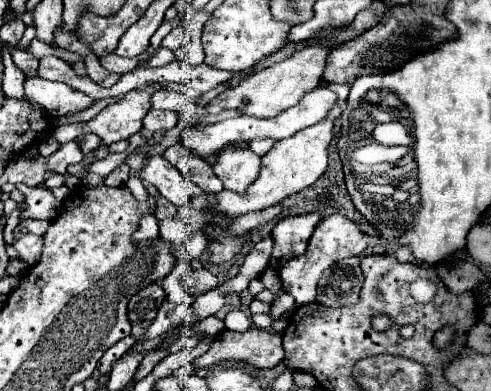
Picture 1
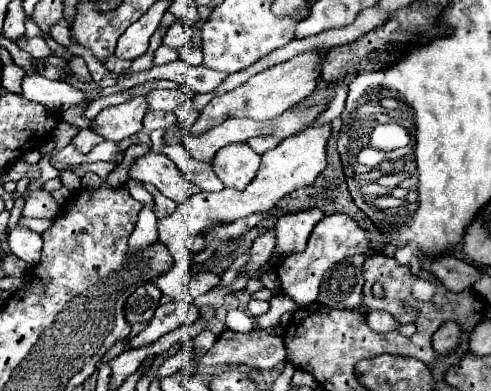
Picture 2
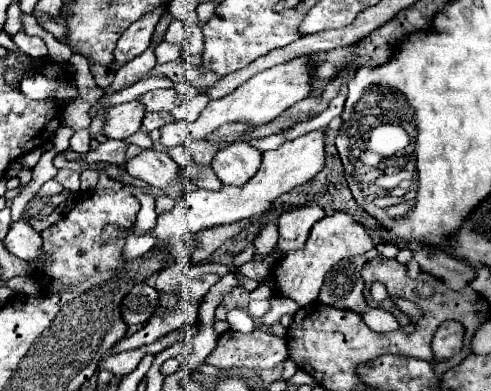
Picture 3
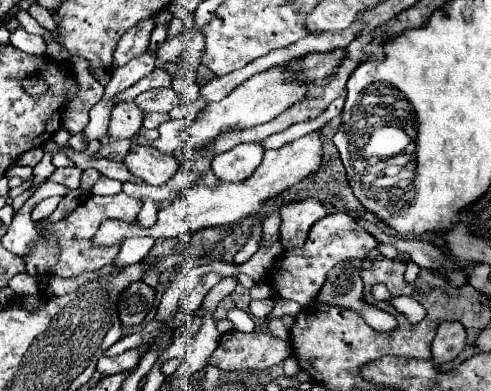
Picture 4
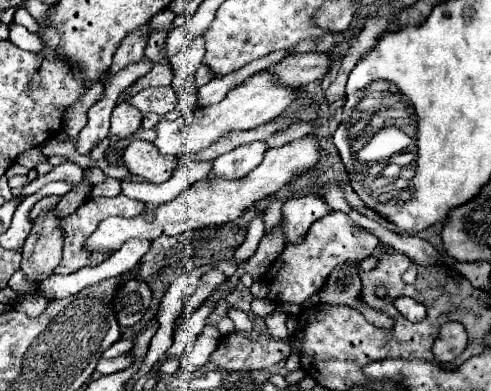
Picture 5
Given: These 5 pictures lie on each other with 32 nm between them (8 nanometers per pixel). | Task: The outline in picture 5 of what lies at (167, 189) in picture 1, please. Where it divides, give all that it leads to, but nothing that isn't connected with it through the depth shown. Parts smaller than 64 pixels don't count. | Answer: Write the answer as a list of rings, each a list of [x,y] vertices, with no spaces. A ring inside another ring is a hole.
[[[132,136],[128,148],[122,154],[124,166],[130,170],[130,174],[144,176],[150,182],[164,182],[172,176],[172,170],[176,168],[176,160],[164,160],[158,152],[158,148],[142,138]]]

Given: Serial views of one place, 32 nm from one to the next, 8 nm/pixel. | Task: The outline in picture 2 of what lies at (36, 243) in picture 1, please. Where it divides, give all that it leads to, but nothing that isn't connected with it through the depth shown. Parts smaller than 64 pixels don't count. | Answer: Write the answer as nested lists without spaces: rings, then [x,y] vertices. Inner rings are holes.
[[[16,226],[8,234],[8,244],[10,244],[10,250],[18,258],[24,258],[28,264],[40,262],[40,252],[42,252],[42,236],[40,234],[32,232],[24,226]]]

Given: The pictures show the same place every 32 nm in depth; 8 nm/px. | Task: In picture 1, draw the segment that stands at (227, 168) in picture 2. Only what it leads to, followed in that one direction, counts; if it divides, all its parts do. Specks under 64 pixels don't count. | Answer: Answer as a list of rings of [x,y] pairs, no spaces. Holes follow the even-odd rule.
[[[228,146],[222,148],[214,162],[214,174],[224,182],[224,188],[234,192],[246,192],[248,184],[258,176],[260,156],[250,148]]]

